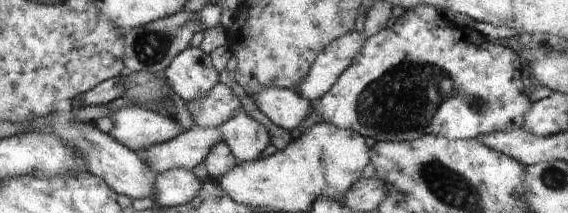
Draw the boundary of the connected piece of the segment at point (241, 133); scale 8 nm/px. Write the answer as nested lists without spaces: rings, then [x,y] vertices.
[[[243,109],[229,118],[220,129],[223,141],[239,163],[261,158],[262,152],[272,142],[270,129],[252,119]]]

